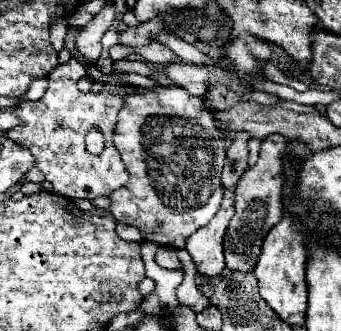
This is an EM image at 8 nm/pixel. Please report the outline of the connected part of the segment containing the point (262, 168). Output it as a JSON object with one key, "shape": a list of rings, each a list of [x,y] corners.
{"shape":[[[268,135],[262,141],[260,147],[260,159],[254,167],[250,167],[238,181],[236,189],[234,189],[234,207],[236,213],[226,229],[224,235],[224,257],[226,257],[226,267],[234,273],[234,271],[242,271],[242,273],[252,273],[256,263],[258,263],[258,255],[262,251],[262,243],[264,237],[268,235],[268,231],[282,221],[284,217],[284,207],[282,207],[282,157],[284,151],[288,147],[288,141],[282,135]]]}

